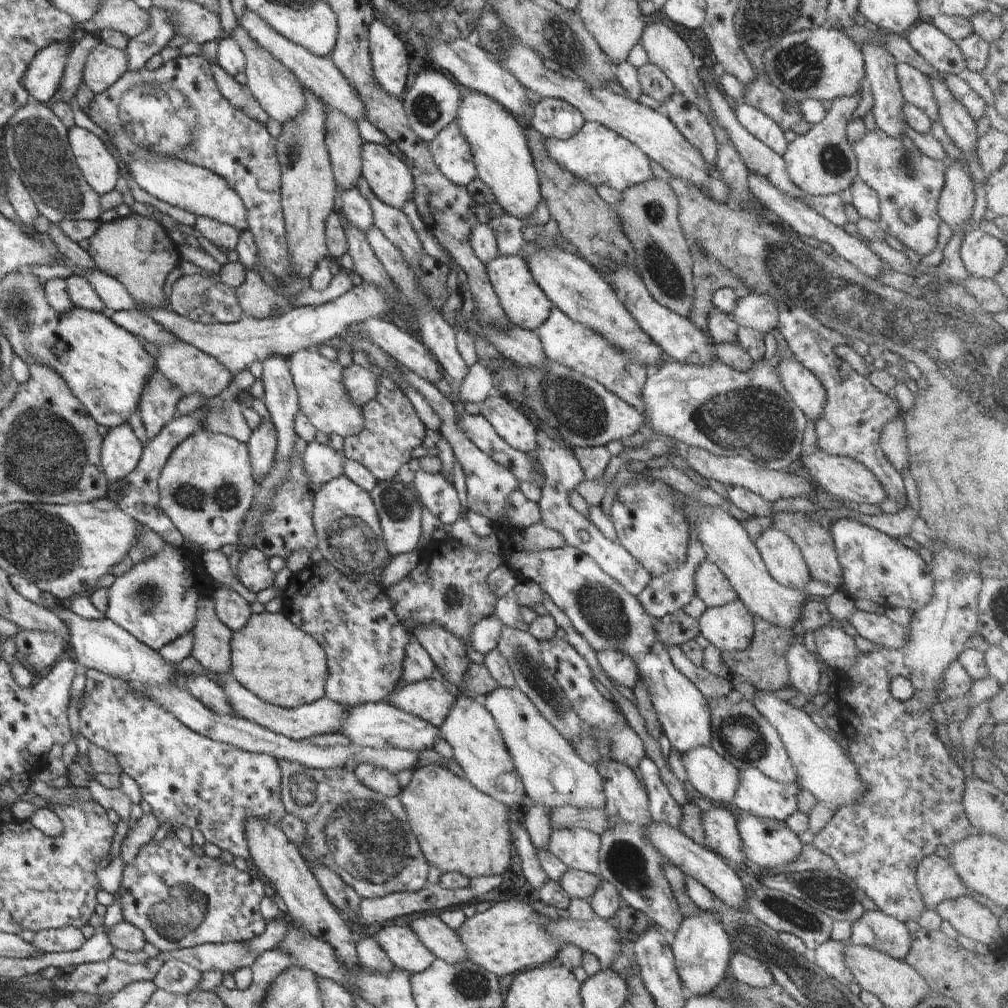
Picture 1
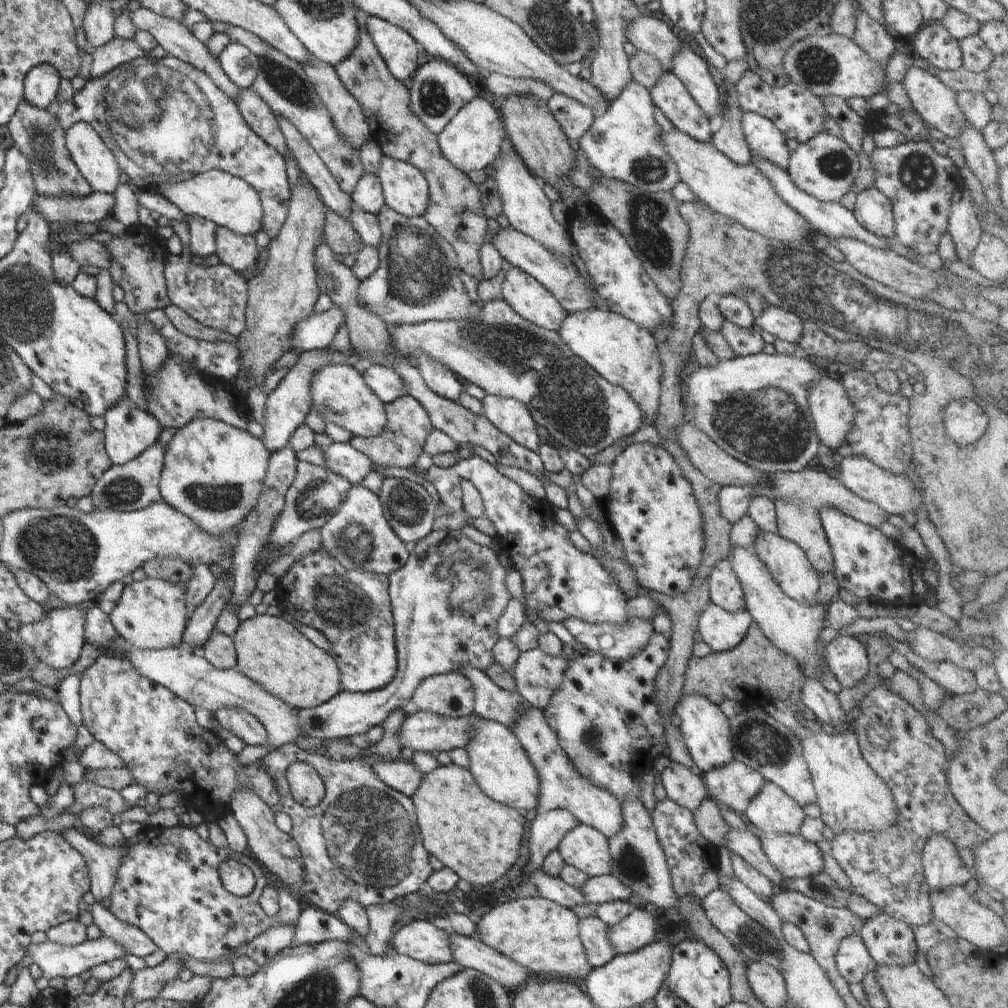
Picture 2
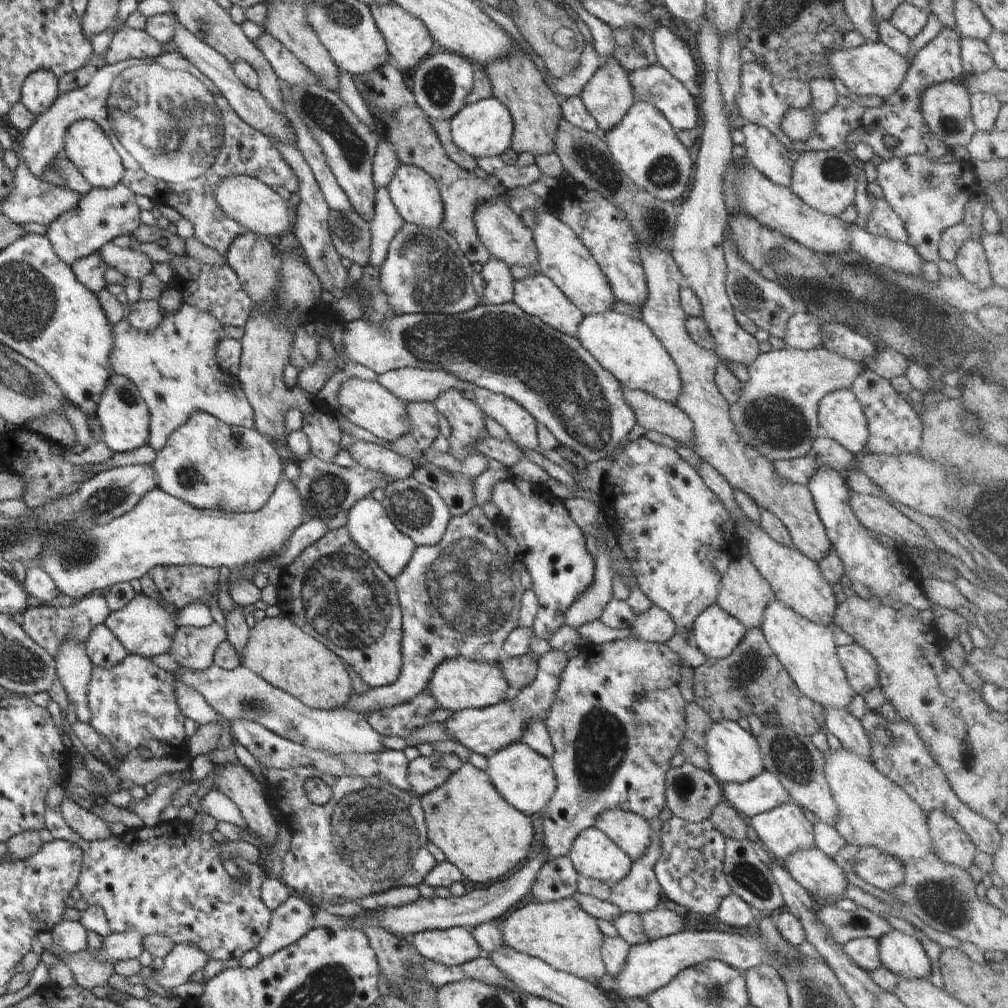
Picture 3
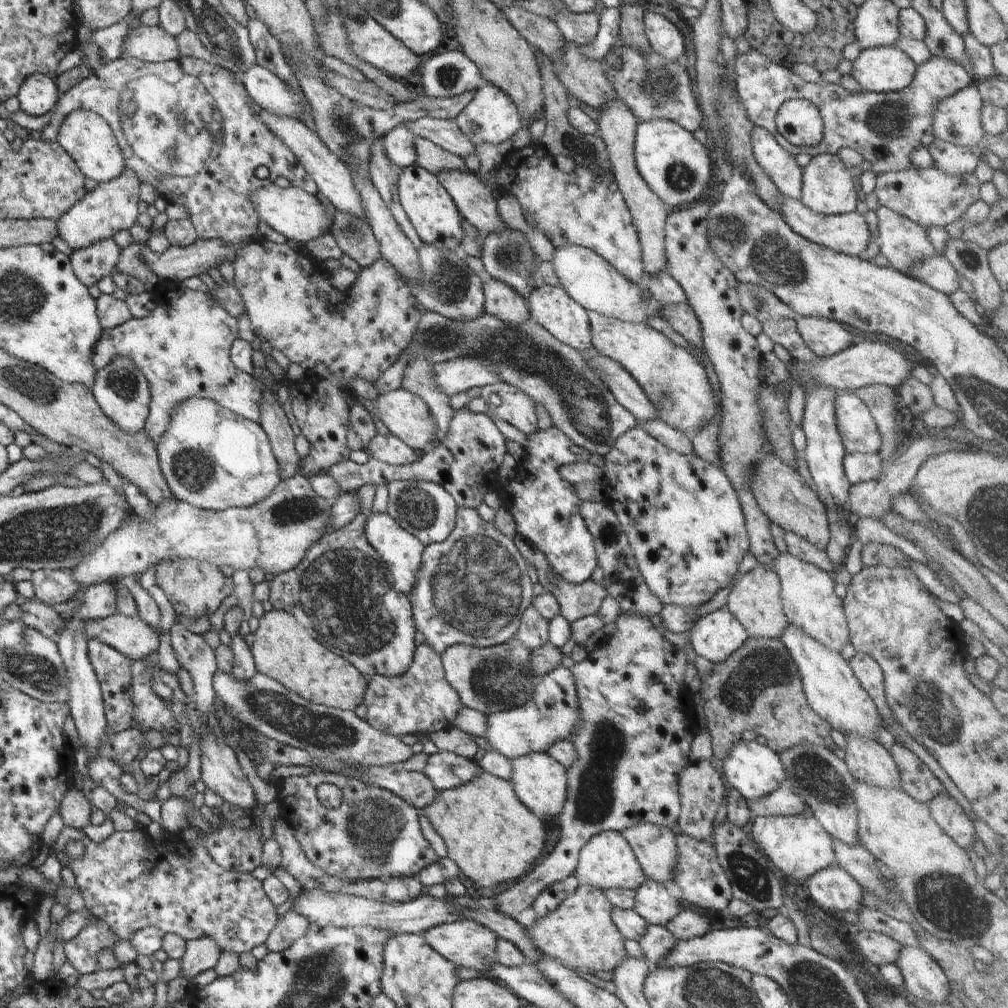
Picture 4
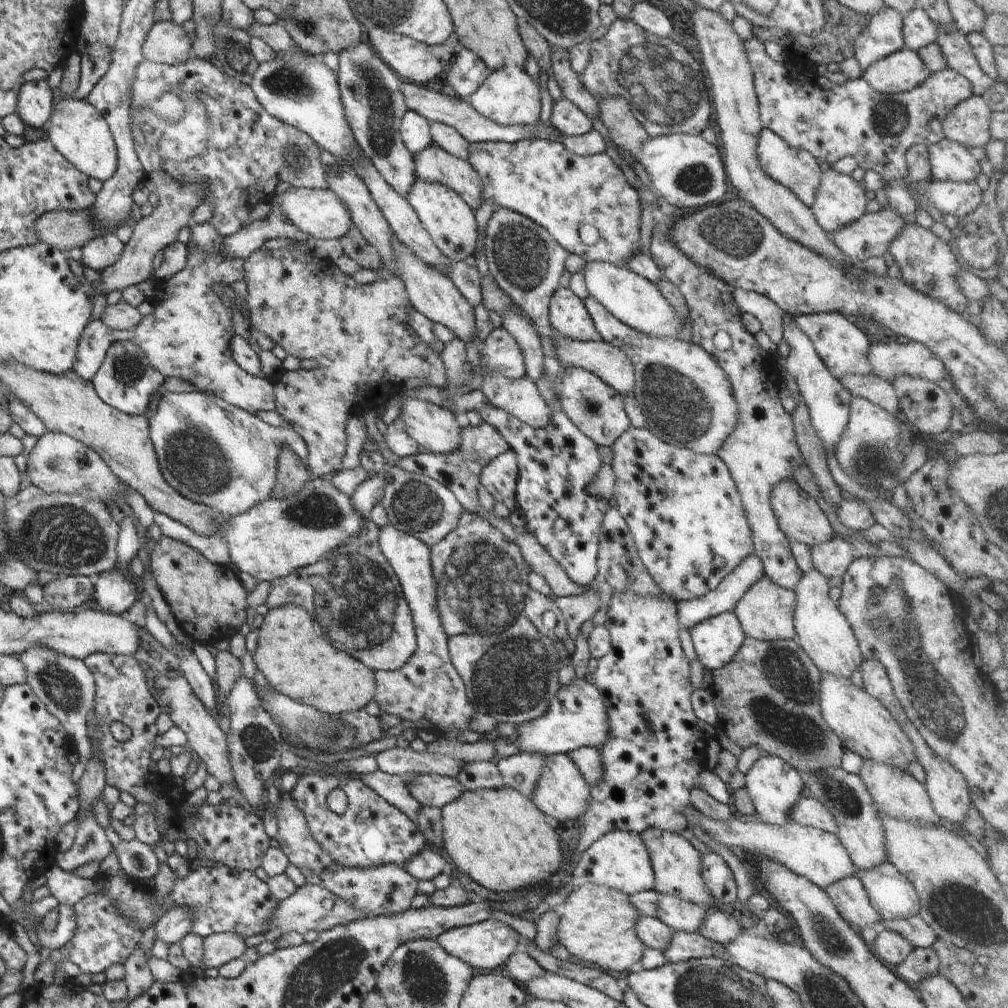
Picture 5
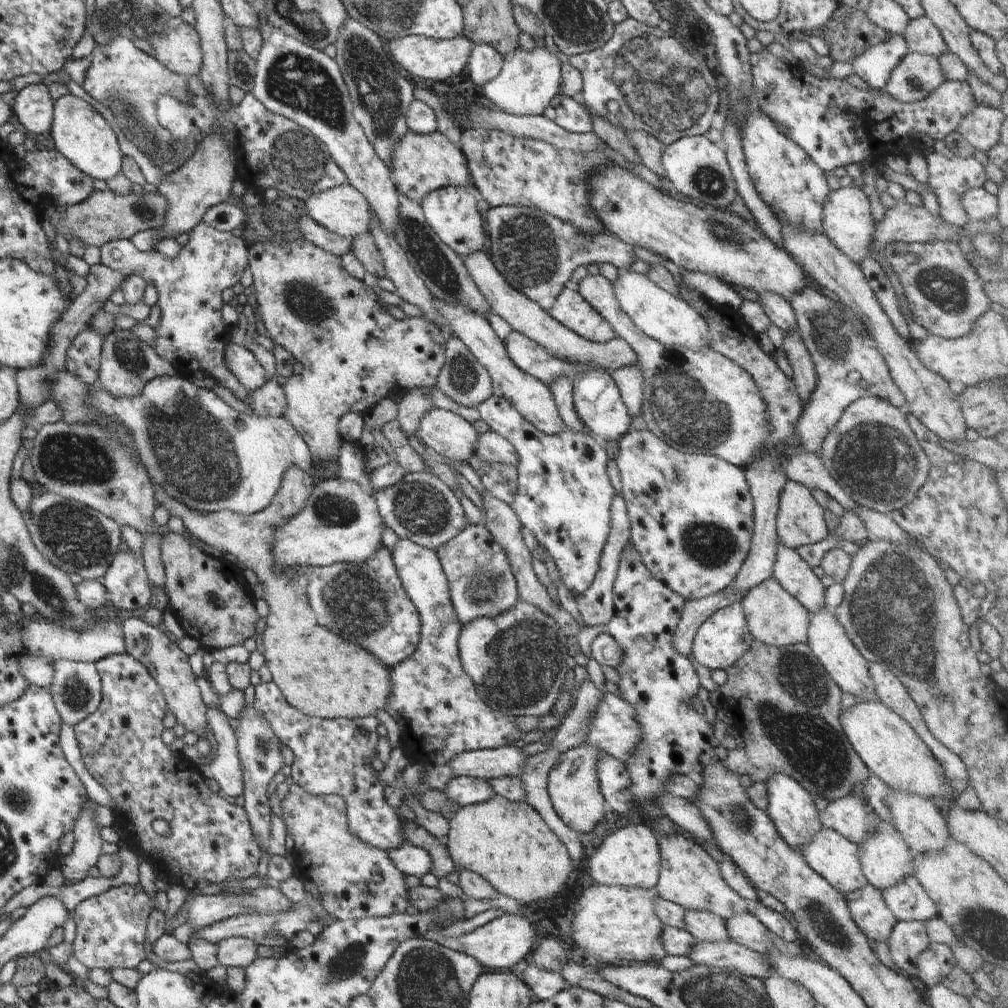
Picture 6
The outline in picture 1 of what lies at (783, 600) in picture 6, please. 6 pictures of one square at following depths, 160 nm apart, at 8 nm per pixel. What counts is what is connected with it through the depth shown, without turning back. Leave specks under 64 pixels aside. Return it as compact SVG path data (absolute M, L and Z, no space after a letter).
M706 558L695 572L695 596L707 607L723 607L739 599L726 575Z

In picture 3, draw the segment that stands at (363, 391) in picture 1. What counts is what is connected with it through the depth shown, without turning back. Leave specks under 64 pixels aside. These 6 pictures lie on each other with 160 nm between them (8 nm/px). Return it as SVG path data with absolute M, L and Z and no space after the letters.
M404 367L395 371L382 373L376 381L384 385L392 394L404 402L426 401L433 403L440 393L450 389L460 392L473 389L466 381L461 381L447 370Z

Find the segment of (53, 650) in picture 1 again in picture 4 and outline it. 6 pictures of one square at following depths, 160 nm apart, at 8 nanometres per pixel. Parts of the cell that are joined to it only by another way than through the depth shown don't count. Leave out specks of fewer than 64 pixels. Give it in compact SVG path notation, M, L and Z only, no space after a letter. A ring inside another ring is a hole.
M112 582L87 586L83 592L85 615L90 619L103 619L117 612L116 591ZM32 600L19 605L22 610L20 620L29 627L41 632L45 637L57 641L59 639L59 614L50 605L42 601Z

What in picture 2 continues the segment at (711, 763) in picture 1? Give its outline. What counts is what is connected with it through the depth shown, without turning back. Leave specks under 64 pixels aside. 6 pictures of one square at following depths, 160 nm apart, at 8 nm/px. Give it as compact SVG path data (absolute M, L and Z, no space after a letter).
M737 761L712 768L703 772L701 777L708 790L708 797L738 815L744 813L746 806L766 784L758 770Z

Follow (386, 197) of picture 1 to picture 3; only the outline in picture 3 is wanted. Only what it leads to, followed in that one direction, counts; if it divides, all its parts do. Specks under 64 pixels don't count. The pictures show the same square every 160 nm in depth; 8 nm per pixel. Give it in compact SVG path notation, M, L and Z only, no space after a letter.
M400 165L390 184L389 195L406 223L428 229L441 228L444 205L434 179L420 167Z

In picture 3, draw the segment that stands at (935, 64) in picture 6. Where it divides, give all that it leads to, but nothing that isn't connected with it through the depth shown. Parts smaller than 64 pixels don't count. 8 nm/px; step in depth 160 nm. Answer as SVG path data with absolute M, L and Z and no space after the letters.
M870 41L853 49L842 48L830 52L826 62L833 74L830 80L839 78L850 92L859 96L880 96L884 99L900 90L909 69L906 58L882 41Z

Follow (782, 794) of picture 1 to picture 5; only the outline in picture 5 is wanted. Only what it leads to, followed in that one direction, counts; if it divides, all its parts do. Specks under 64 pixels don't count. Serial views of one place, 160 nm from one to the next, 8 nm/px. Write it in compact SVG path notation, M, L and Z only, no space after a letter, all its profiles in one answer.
M692 804L684 811L688 825L698 825L706 835L716 842L730 848L731 845L740 846L746 853L768 857L790 867L796 874L810 879L816 886L825 889L835 882L856 876L855 864L852 862L845 846L836 835L825 830L807 827L790 821L783 827L775 827L764 822L741 819L737 815L719 821L706 816Z

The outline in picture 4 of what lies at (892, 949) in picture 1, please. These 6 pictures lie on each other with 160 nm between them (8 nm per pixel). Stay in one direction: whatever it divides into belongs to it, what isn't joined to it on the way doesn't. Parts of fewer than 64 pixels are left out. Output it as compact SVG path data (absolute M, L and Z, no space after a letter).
M903 947L898 960L895 962L902 972L904 986L911 992L912 996L922 999L931 1005L949 1004L948 996L952 994L949 987L949 978L944 974L940 965L921 947Z

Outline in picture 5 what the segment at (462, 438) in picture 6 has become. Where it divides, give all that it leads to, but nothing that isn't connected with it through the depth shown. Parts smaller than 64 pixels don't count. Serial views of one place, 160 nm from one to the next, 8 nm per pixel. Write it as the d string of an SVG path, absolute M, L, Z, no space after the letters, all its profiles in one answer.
M407 399L401 406L400 417L405 422L405 431L419 444L420 450L438 454L457 451L461 445L461 430L456 417L441 406L418 399Z

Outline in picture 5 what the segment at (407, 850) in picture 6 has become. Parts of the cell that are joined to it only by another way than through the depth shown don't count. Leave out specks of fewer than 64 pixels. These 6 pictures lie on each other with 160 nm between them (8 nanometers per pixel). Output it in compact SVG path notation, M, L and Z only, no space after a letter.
M434 848L422 849L409 861L403 862L400 866L411 874L417 881L431 881L439 874L449 875L452 869L452 862L443 857Z

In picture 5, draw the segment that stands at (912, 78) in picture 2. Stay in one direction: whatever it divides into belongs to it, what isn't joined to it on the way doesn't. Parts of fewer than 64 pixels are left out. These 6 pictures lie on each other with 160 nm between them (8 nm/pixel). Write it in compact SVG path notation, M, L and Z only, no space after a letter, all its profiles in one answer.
M973 94L943 118L944 134L946 138L980 153L991 139L989 126L992 113L984 99Z

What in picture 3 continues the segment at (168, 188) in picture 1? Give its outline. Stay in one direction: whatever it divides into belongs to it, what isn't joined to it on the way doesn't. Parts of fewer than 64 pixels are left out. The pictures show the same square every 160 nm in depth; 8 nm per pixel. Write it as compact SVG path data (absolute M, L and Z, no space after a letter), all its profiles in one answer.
M230 175L221 179L215 188L212 200L215 206L220 207L230 218L241 222L248 232L260 233L267 236L276 234L280 237L293 233L297 225L298 200L284 200L270 185L258 180L258 178L246 175Z

